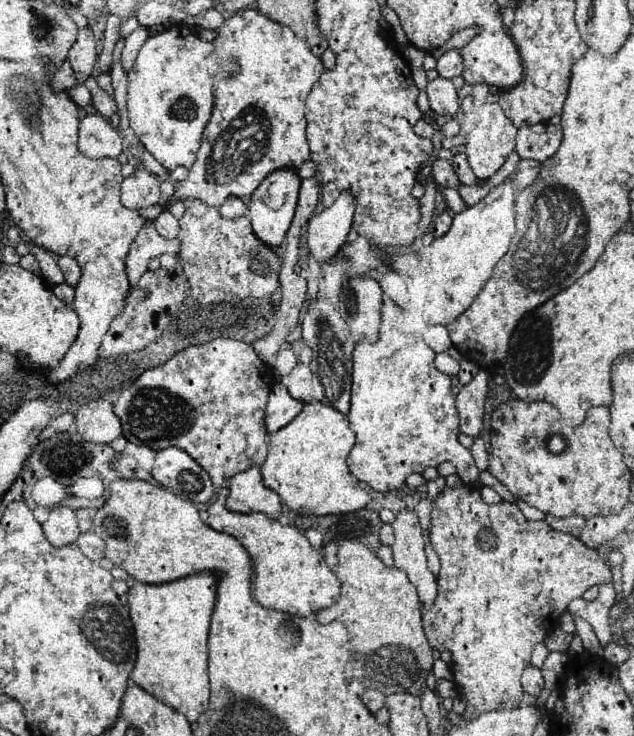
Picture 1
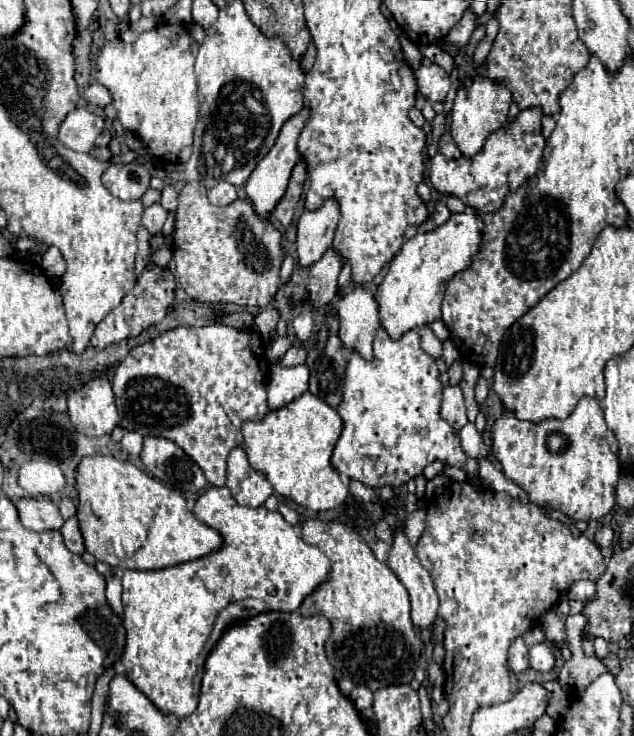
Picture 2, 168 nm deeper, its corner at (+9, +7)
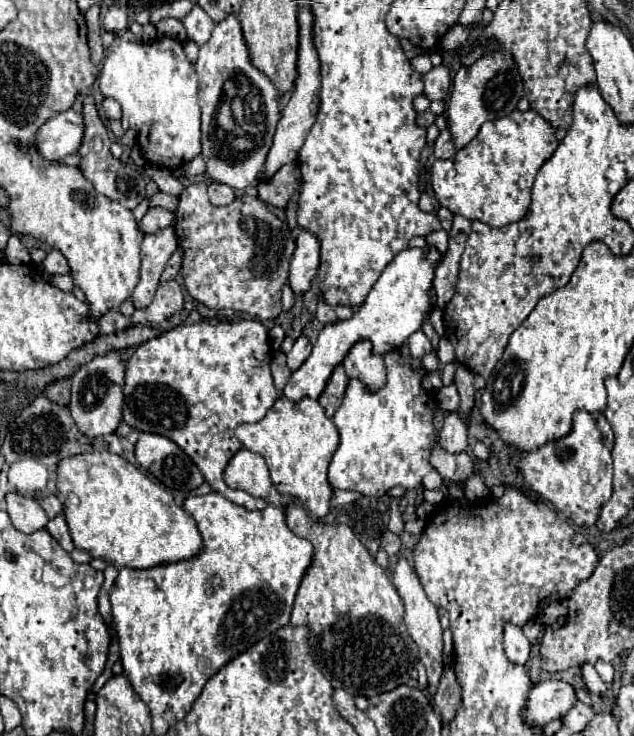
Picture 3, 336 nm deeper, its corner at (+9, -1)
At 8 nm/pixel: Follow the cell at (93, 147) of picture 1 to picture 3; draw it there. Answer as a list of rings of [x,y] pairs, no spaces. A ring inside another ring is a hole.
[[[66,110],[48,118],[36,132],[36,142],[32,144],[38,154],[46,160],[60,160],[68,154],[78,152],[82,144],[84,122],[82,114]]]

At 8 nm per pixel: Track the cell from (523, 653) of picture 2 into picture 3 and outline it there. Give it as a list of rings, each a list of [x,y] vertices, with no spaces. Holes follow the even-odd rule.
[[[510,622],[504,624],[504,650],[506,650],[506,656],[512,662],[526,664],[528,654],[530,654],[530,642],[522,634],[522,628],[520,626],[510,624]]]

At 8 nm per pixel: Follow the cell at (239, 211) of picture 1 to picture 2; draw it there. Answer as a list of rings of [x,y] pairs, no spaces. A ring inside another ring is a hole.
[[[218,182],[212,190],[208,190],[208,200],[214,204],[214,206],[228,206],[232,204],[234,200],[238,198],[236,194],[236,188],[228,182]]]

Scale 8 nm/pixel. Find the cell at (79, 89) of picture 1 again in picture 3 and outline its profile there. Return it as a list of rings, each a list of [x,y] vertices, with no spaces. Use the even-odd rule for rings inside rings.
[[[104,98],[102,108],[104,108],[106,116],[110,116],[112,120],[120,120],[122,112],[120,112],[120,106],[118,106],[118,102],[116,102],[116,100],[112,100],[112,98]]]

